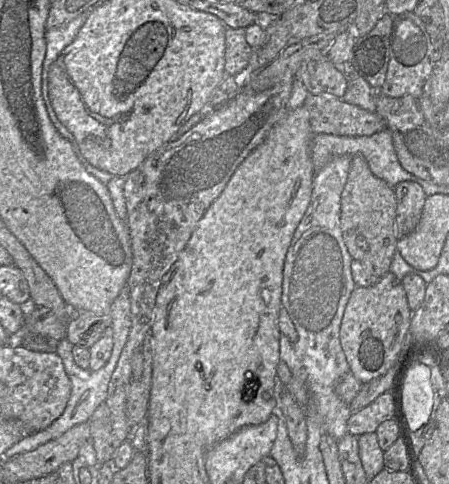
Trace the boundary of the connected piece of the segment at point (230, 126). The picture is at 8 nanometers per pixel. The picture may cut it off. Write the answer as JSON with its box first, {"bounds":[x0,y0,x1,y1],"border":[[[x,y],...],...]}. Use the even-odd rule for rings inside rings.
{"bounds":[106,80,294,449],"border":[[[283,80],[282,82],[280,82],[279,84],[275,85],[274,87],[270,88],[270,89],[267,89],[265,91],[262,91],[262,92],[254,92],[253,90],[251,89],[241,89],[238,94],[233,97],[231,100],[229,100],[228,102],[222,104],[221,106],[218,106],[218,107],[215,107],[213,109],[206,109],[204,111],[200,111],[200,112],[205,112],[205,116],[203,117],[203,119],[197,123],[193,128],[191,128],[190,130],[188,130],[186,133],[184,133],[181,137],[179,137],[178,139],[176,140],[170,140],[168,142],[166,142],[165,144],[163,144],[161,147],[159,147],[158,149],[156,149],[153,153],[151,153],[135,170],[133,170],[131,173],[129,173],[126,177],[125,177],[125,183],[124,183],[124,197],[125,197],[125,202],[126,202],[126,209],[127,209],[127,213],[128,213],[128,216],[127,216],[127,226],[128,226],[128,229],[129,229],[129,233],[130,233],[130,238],[131,238],[131,246],[132,246],[132,253],[133,253],[133,262],[132,262],[132,268],[131,268],[131,272],[130,272],[130,276],[128,278],[128,281],[127,281],[127,286],[129,288],[129,298],[130,298],[130,304],[131,304],[131,318],[132,318],[132,324],[131,324],[131,329],[130,329],[130,332],[129,332],[129,335],[128,335],[128,338],[127,338],[127,341],[126,341],[126,344],[120,354],[120,357],[119,357],[119,360],[117,362],[117,365],[112,373],[112,376],[111,376],[111,379],[110,379],[110,382],[109,382],[109,385],[108,385],[108,391],[107,391],[107,397],[106,397],[106,404],[107,406],[109,407],[110,409],[110,412],[111,412],[111,423],[112,423],[112,447],[113,449],[117,449],[125,440],[127,439],[130,439],[130,435],[132,433],[132,428],[130,427],[129,423],[128,423],[128,419],[127,419],[127,412],[126,412],[126,397],[127,397],[127,392],[128,392],[128,388],[129,388],[129,385],[130,385],[130,382],[132,380],[132,360],[133,360],[133,357],[135,356],[135,354],[139,351],[142,351],[142,344],[145,340],[145,338],[148,336],[148,335],[151,335],[151,328],[152,328],[152,324],[153,324],[153,311],[154,311],[154,307],[155,307],[155,304],[156,304],[156,297],[157,297],[157,294],[158,294],[158,290],[161,286],[161,283],[162,283],[162,279],[163,277],[166,275],[166,273],[169,271],[169,269],[172,267],[172,265],[175,263],[175,261],[178,259],[179,257],[179,254],[184,250],[184,248],[186,247],[194,229],[196,228],[198,222],[200,221],[200,219],[203,217],[203,215],[205,214],[205,212],[207,211],[207,209],[210,207],[210,205],[214,202],[214,200],[220,195],[220,193],[223,191],[224,187],[226,186],[227,182],[230,180],[232,174],[234,173],[234,171],[236,170],[236,168],[241,164],[241,162],[250,154],[250,152],[252,152],[256,147],[258,147],[264,140],[265,138],[267,137],[268,133],[270,132],[270,130],[272,129],[272,127],[285,115],[287,109],[288,109],[288,100],[291,96],[291,92],[292,92],[292,87],[293,87],[293,82],[294,80]]]}

